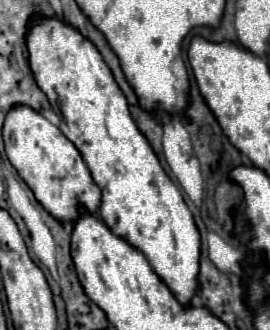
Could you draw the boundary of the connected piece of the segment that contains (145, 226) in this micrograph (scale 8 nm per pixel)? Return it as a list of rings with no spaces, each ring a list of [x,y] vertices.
[[[56,18],[32,20],[26,44],[30,50],[30,68],[34,72],[36,84],[48,96],[52,110],[60,116],[62,134],[78,148],[86,166],[92,172],[92,180],[102,190],[102,206],[98,210],[98,216],[104,220],[112,234],[138,248],[150,262],[156,276],[176,296],[176,300],[182,306],[188,306],[192,296],[200,290],[200,284],[196,284],[196,276],[200,272],[200,234],[180,190],[168,178],[148,140],[136,128],[128,112],[128,102],[118,84],[114,82],[110,68],[90,40],[86,40],[78,30]]]

